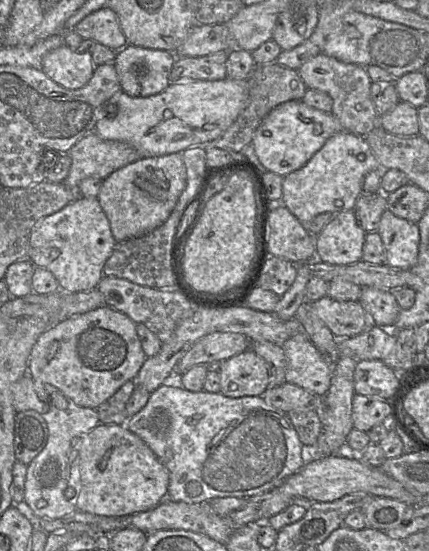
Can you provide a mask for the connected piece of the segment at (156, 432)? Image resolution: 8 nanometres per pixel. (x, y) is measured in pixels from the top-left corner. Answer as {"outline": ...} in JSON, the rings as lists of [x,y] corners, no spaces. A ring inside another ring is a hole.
{"outline":[[[171,381],[160,385],[153,391],[146,405],[132,417],[128,418],[125,426],[134,434],[139,436],[154,452],[159,461],[167,468],[169,472],[169,485],[167,499],[176,502],[185,502],[188,504],[208,502],[215,498],[237,497],[245,498],[261,495],[272,490],[291,475],[299,471],[308,460],[308,450],[301,443],[299,436],[291,423],[286,412],[270,405],[263,396],[244,396],[238,398],[226,397],[220,392],[212,393],[205,390],[198,392],[189,391],[183,388],[178,382]]]}

